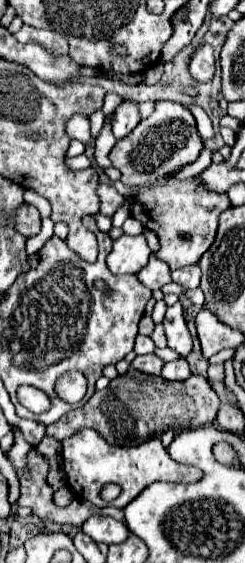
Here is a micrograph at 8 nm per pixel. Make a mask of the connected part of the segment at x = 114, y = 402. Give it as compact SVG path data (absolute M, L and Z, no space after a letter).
M129 368L125 376L111 380L107 390L95 392L81 410L73 410L71 414L59 418L55 424L47 426L47 434L63 440L89 426L99 430L111 444L139 446L149 438L161 436L165 430L175 426L175 422L179 428L195 428L207 422L211 424L217 416L217 410L219 398L203 376L191 376L183 382L169 382L161 376L149 376Z

